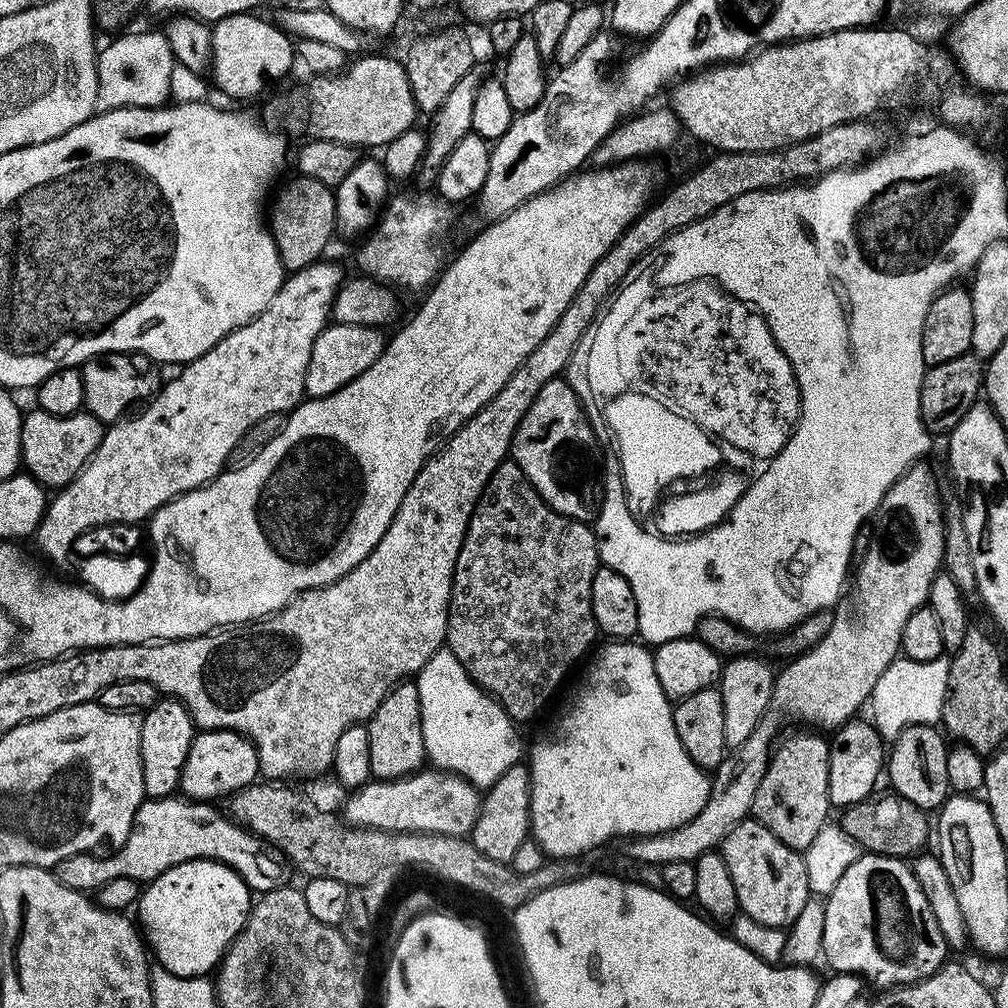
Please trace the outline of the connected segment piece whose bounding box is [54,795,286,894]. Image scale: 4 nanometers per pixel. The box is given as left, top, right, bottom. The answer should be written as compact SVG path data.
M175 795L165 796L163 800L145 799L134 814L130 834L113 856L80 852L70 858L62 858L54 869L58 882L88 894L91 888L92 891L99 890L114 878L147 882L182 862L216 860L233 868L247 882L249 889L257 893L263 894L281 887L280 867L286 864L283 852L255 836L249 828L243 828L231 815L218 812L215 803L176 799Z

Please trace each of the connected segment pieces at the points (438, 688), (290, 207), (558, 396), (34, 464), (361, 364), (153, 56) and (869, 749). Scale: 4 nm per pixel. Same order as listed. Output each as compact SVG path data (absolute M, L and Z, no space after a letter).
M441 650L432 655L426 662L426 666L415 677L414 680L416 689L418 690L418 702L420 703L420 709L422 710L422 738L424 739L424 750L429 761L432 760L437 769L445 772L454 772L457 776L463 776L465 780L471 782L471 784L481 790L487 790L491 788L493 782L498 778L502 778L502 774L506 774L506 770L517 767L522 760L522 752L520 756L520 736L516 733L517 725L512 721L508 715L504 713L504 707L499 702L493 700L483 688L479 688L475 682L468 677L468 671L466 671L458 662L458 658L454 658L454 654L447 650Z
M297 175L295 179L277 194L272 204L272 220L270 216L272 241L276 243L280 264L288 274L317 263L327 253L324 251L332 236L337 235L335 191L309 176Z
M557 378L546 382L542 390L538 390L538 398L530 402L530 410L522 418L518 430L512 436L511 459L526 474L526 478L538 490L538 494L558 514L569 516L585 522L595 521L600 515L600 504L604 501L604 473L602 471L602 451L596 441L593 421L589 420L584 405L576 397L567 379Z
M39 410L29 411L20 422L20 458L23 467L27 475L43 484L45 489L59 490L80 474L89 458L98 450L105 431L106 428L102 421L92 416L87 410L75 412L72 416L55 416Z
M329 323L314 342L314 350L310 354L310 366L306 366L305 393L312 398L329 396L354 378L358 378L362 370L369 368L384 353L386 336L380 332L383 331L379 327Z
M127 32L109 39L112 41L99 49L96 107L100 112L119 108L162 108L169 103L170 74L177 64L173 41L160 32Z
M853 718L848 720L831 737L828 750L828 765L830 778L828 779L829 805L847 806L869 799L877 791L876 779L881 779L886 768L886 744L875 724L867 719Z

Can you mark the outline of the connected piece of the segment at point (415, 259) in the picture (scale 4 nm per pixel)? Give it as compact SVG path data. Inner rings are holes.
M412 192L409 196L393 195L387 201L378 223L363 241L365 244L356 252L356 264L360 267L357 269L363 275L400 290L409 288L412 292L420 293L440 275L446 259L443 250L436 245L436 235L443 230L452 212L448 209L451 208L449 201L429 192Z

